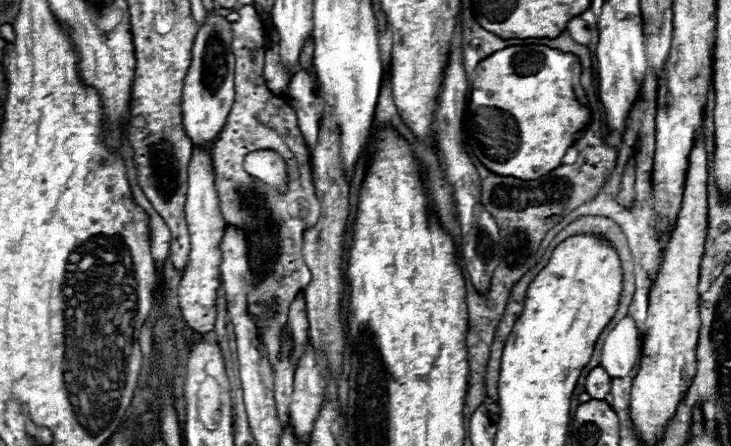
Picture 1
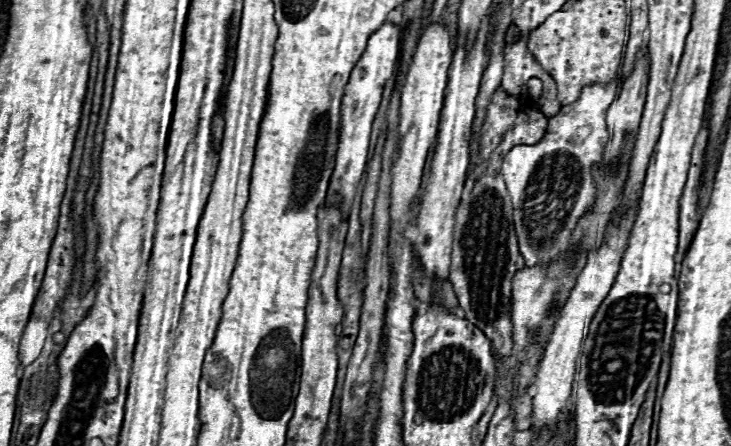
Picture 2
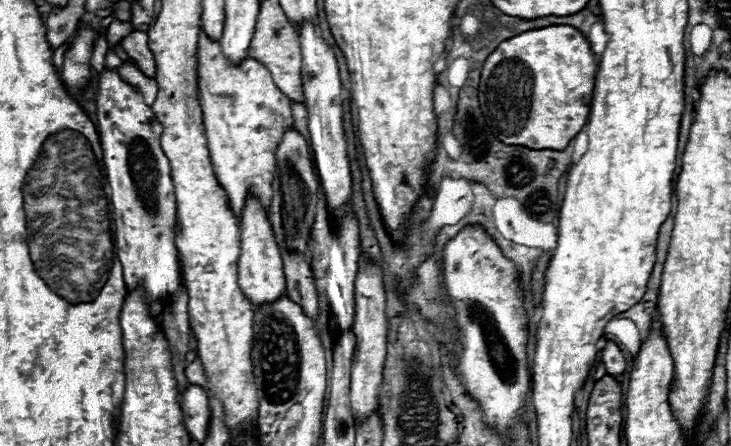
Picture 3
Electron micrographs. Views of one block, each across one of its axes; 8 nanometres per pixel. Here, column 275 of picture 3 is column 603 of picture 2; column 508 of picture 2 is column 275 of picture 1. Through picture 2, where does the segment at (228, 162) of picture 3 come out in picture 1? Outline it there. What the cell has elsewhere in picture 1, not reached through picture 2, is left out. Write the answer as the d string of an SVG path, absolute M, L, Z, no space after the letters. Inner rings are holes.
M254 150L246 154L244 170L278 194L288 192L288 166L274 150Z

